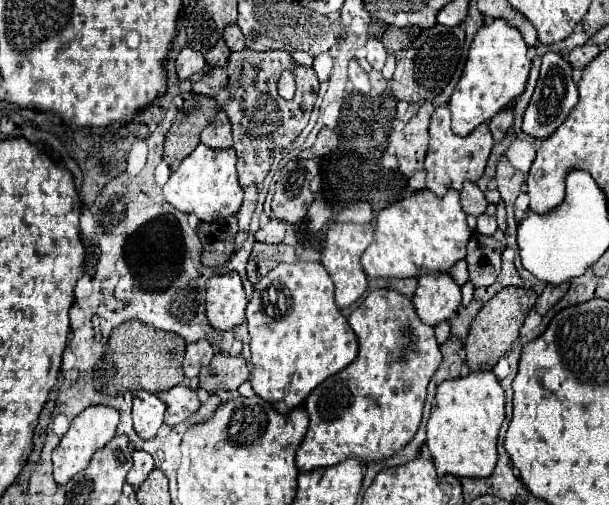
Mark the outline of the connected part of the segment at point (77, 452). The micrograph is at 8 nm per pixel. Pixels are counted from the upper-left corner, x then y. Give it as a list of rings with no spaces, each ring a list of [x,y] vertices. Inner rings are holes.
[[[107,405],[87,407],[71,421],[69,431],[63,435],[59,445],[53,449],[53,477],[57,485],[65,485],[75,473],[83,471],[89,465],[91,455],[115,437],[117,423],[119,423],[119,409],[107,407]]]

